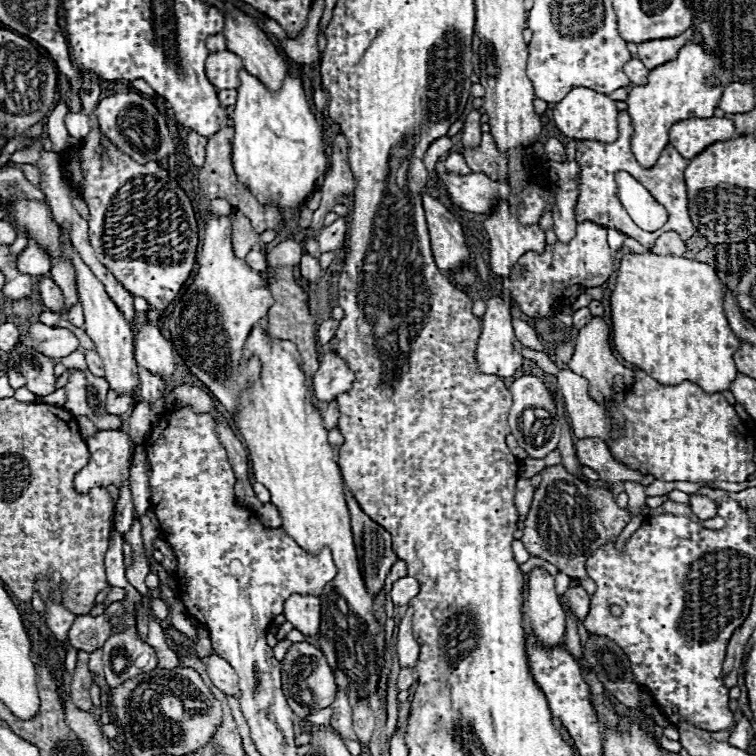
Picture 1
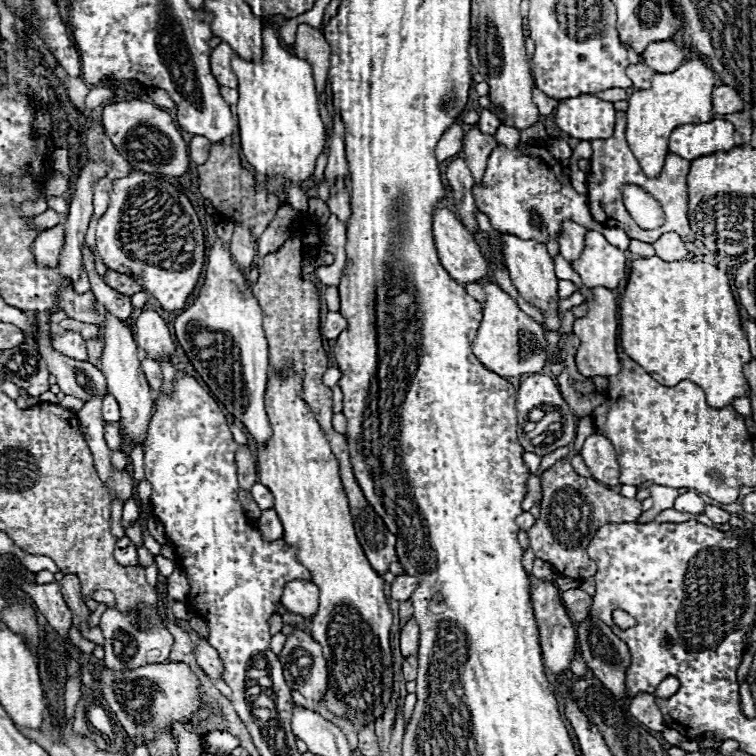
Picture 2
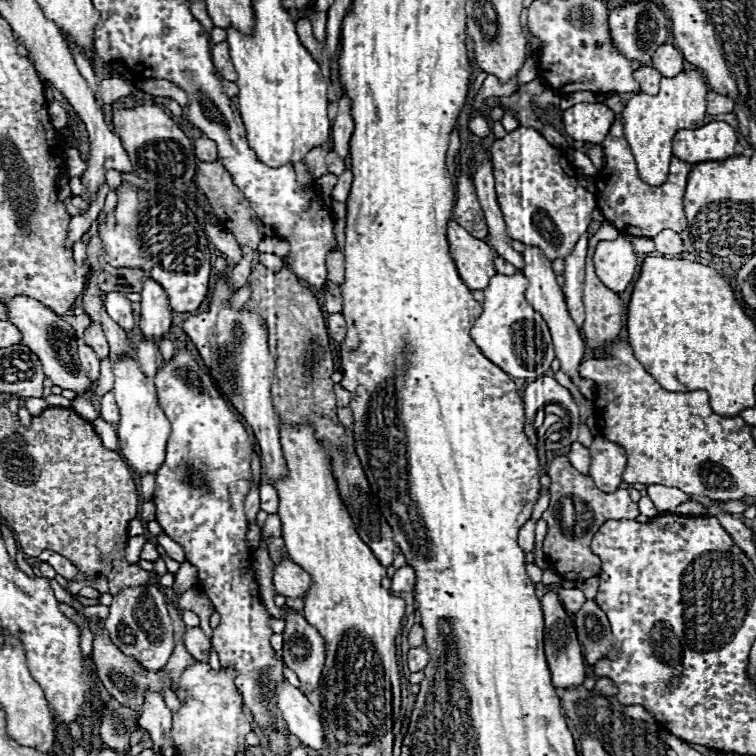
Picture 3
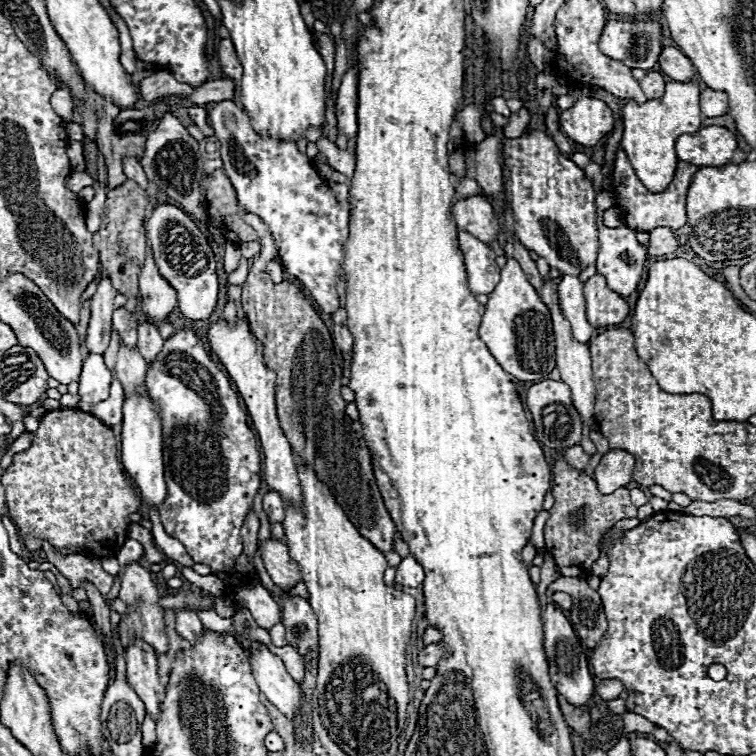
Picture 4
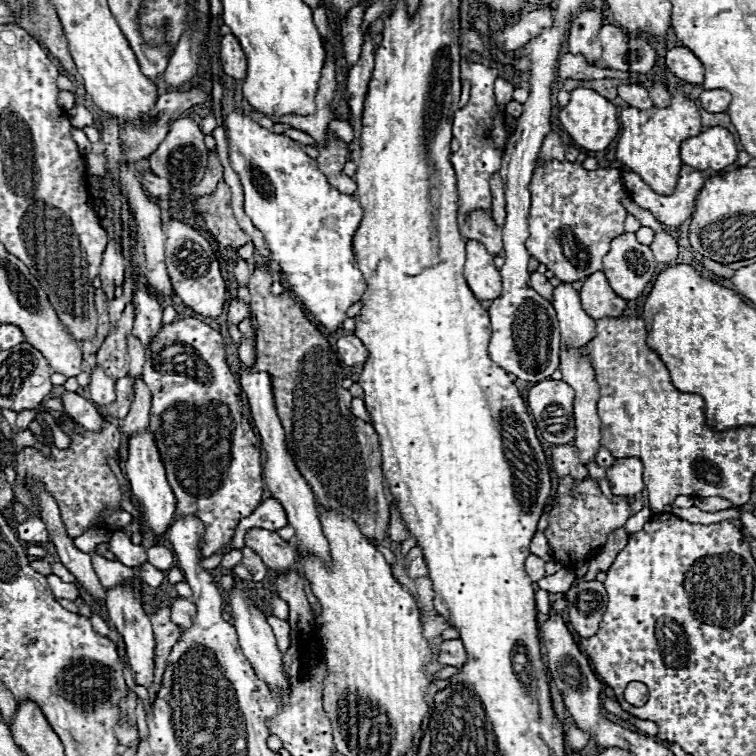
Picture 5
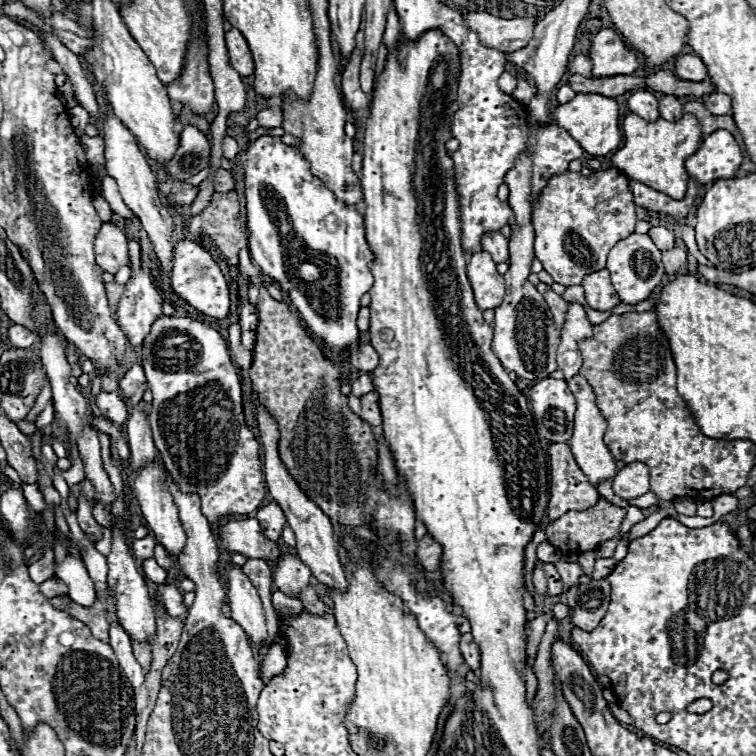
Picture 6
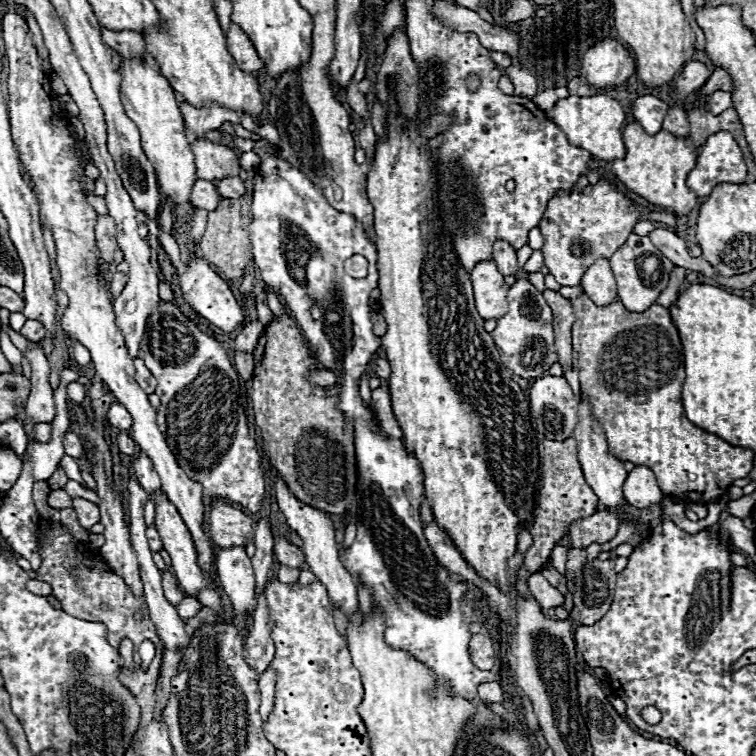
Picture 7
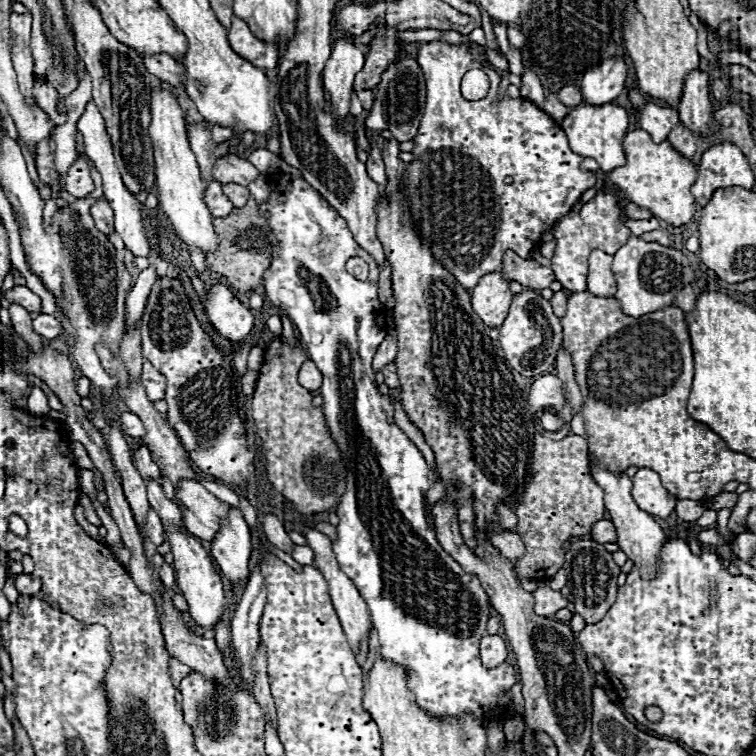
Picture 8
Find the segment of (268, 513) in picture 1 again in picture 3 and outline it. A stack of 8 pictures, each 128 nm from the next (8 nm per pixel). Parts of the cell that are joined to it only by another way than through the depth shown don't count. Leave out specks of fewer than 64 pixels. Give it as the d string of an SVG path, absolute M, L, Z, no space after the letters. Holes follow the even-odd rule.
M270 514L264 522L264 528L262 528L262 536L270 536L270 538L278 538L282 534L282 528L280 528L280 520L276 514Z

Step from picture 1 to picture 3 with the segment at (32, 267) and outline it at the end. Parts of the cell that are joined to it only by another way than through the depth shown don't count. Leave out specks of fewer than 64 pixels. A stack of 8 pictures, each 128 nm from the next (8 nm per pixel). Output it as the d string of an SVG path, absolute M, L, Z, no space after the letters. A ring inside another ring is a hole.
M104 184L104 186L100 188L98 200L88 208L88 212L86 212L84 216L74 216L74 218L70 220L70 224L68 224L68 236L66 236L66 240L64 240L64 246L66 246L68 250L72 250L72 246L82 238L82 234L88 230L90 222L96 220L98 212L100 212L102 206L104 206L104 198L106 198L106 194L108 194L108 186Z

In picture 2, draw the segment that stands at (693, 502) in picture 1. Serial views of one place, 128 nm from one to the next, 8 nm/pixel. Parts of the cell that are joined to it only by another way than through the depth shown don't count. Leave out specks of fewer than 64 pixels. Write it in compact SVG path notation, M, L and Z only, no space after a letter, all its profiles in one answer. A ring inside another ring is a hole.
M706 504L704 514L706 514L712 522L716 522L716 524L726 524L726 522L730 520L730 514L728 514L726 510L722 510L722 508L718 508L718 506L710 506L710 504Z

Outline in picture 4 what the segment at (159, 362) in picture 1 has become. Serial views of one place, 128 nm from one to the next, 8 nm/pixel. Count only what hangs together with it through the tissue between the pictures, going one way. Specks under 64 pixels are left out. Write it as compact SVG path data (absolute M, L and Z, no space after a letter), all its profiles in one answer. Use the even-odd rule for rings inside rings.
M146 250L146 262L140 274L140 314L152 324L160 326L168 314L176 308L174 288L160 276L152 250Z

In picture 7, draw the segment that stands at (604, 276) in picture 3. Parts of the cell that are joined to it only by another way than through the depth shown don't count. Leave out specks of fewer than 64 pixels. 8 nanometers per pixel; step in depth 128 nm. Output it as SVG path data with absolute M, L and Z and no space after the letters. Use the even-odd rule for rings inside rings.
M632 234L612 254L610 266L612 266L614 278L618 282L618 298L620 298L620 302L630 312L644 312L644 310L648 310L656 302L660 292L666 288L668 278L670 278L670 270L672 270L674 264L650 242L648 236Z

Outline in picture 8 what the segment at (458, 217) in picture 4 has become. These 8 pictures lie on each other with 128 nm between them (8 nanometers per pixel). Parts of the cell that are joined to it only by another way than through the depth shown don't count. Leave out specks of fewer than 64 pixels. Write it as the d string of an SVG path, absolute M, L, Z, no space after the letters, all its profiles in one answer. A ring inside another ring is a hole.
M506 252L502 258L502 274L508 280L516 280L526 288L542 290L554 282L554 272L536 260L524 260L514 252Z

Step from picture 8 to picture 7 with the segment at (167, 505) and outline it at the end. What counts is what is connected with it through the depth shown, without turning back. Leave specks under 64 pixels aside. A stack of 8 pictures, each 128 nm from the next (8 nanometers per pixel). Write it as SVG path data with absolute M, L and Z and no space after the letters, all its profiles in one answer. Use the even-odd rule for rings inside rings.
M140 450L140 454L138 454L136 460L134 460L134 474L136 474L140 486L142 486L148 494L152 494L152 492L156 492L156 490L160 488L160 478L156 476L156 472L154 472L154 468L152 468L150 458L148 458L142 450Z

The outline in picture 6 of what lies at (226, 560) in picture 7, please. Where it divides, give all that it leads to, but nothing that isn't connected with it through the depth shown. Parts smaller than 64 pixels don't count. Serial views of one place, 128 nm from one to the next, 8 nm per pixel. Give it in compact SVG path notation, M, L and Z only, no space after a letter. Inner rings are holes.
M228 566L228 576L226 576L226 596L228 596L228 606L232 608L232 620L236 620L246 636L260 646L264 654L264 642L266 642L266 618L262 610L260 596L252 582L246 578L240 566Z

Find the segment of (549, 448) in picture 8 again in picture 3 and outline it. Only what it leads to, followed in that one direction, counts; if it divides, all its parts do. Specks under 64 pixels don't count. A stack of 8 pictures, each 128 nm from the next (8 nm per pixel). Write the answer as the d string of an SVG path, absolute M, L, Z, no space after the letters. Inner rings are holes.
M574 442L574 444L572 444L572 450L570 450L570 454L568 454L568 458L570 458L570 464L572 464L578 472L588 474L588 466L590 466L588 448L584 448L582 444Z

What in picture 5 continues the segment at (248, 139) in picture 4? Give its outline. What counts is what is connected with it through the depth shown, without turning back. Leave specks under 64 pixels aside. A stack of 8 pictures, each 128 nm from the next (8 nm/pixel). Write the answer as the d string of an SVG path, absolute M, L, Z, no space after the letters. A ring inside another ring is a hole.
M230 112L230 114L226 116L224 128L226 128L226 140L228 140L228 158L230 158L230 166L232 166L232 170L238 174L238 178L240 178L240 182L242 182L242 188L244 188L244 212L252 218L254 226L264 234L266 244L268 244L268 248L270 248L272 254L274 254L274 262L276 262L276 264L282 268L282 272L286 274L286 280L288 280L290 290L292 290L292 292L296 294L296 298L304 304L304 308L314 316L314 320L316 320L318 324L322 324L326 330L338 330L338 328L342 328L342 322L348 318L348 316L346 316L346 310L348 310L354 302L358 302L358 300L362 298L364 288L366 288L366 286L364 286L362 272L360 272L358 266L354 264L354 254L352 254L352 236L354 236L354 232L356 232L356 228L358 228L358 224L360 224L360 220L362 220L362 208L360 208L360 204L358 204L356 200L352 200L348 194L336 192L336 188L332 188L332 186L328 184L326 176L316 168L316 160L312 160L312 158L302 150L302 144L300 144L300 142L296 142L296 140L292 140L292 138L288 138L288 136L284 136L284 134L272 134L272 132L268 132L266 128L262 128L260 124L256 124L250 116L240 114L240 112Z

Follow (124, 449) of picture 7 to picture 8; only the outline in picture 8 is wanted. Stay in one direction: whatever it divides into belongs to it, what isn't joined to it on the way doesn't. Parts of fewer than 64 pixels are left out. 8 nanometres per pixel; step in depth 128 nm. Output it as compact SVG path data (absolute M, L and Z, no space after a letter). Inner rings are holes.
M142 446L142 448L134 450L134 464L136 464L142 478L154 478L160 482L160 468L152 462L148 448Z

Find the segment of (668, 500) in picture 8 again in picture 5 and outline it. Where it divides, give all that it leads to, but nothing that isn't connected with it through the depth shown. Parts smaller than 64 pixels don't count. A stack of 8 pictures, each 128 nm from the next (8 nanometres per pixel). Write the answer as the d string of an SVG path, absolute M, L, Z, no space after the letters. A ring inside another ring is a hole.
M616 458L616 462L606 468L606 476L614 496L636 496L644 490L642 462L638 458Z

